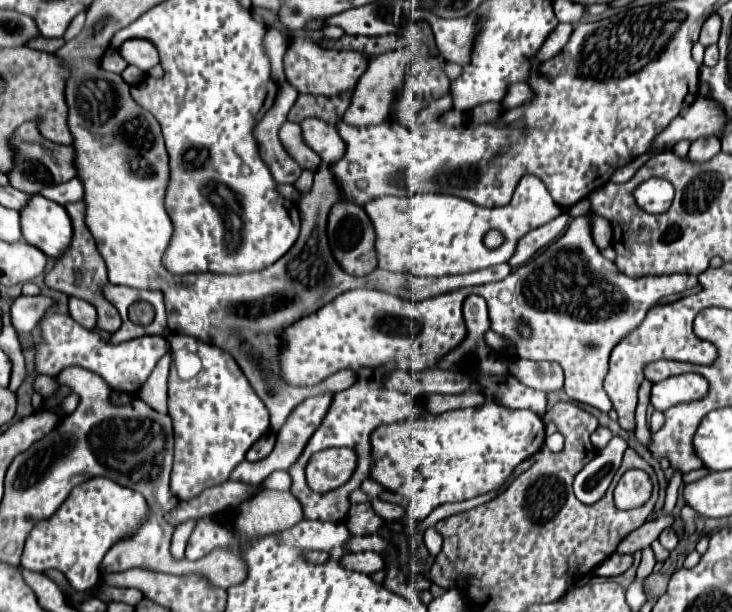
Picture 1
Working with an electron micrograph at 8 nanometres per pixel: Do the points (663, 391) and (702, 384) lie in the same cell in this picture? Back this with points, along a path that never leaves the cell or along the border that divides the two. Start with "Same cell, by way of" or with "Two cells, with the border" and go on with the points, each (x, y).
Same cell, by way of (696, 396)

